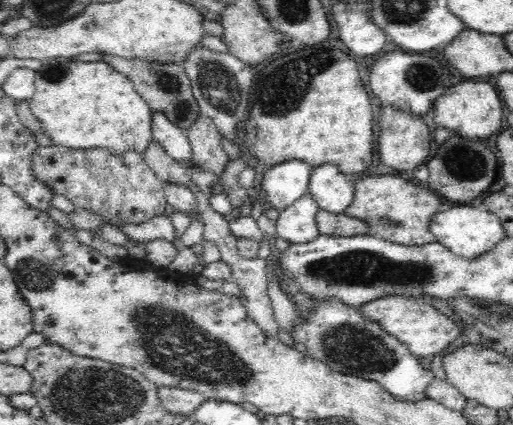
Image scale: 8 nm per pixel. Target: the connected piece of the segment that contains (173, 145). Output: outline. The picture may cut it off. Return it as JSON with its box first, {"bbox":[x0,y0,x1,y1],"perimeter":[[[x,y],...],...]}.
{"bbox":[152,111,194,162],"perimeter":[[[152,111],[152,140],[157,141],[165,152],[177,162],[194,162],[192,147],[185,132],[181,131],[164,114]]]}

